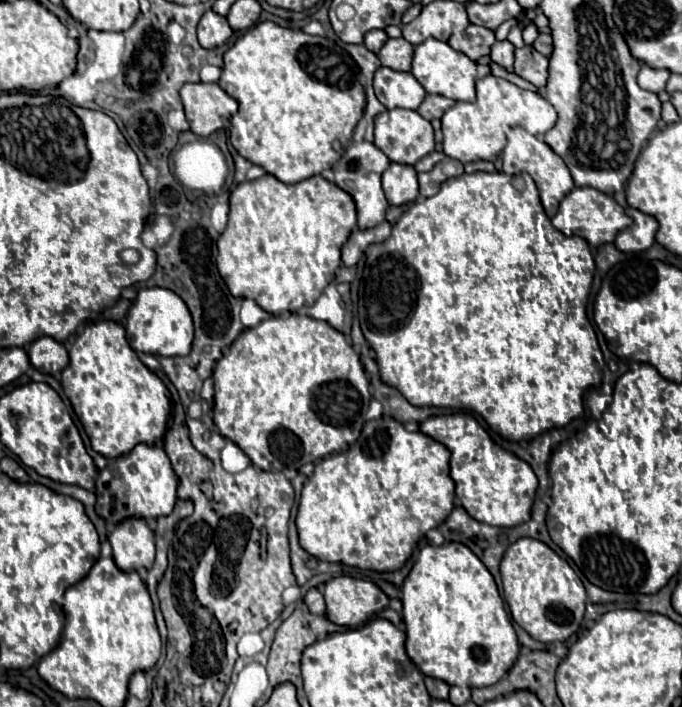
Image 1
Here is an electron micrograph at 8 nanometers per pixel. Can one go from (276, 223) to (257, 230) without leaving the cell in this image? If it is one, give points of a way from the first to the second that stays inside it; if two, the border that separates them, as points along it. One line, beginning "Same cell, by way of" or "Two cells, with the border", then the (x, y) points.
Same cell, by way of (267, 226)

